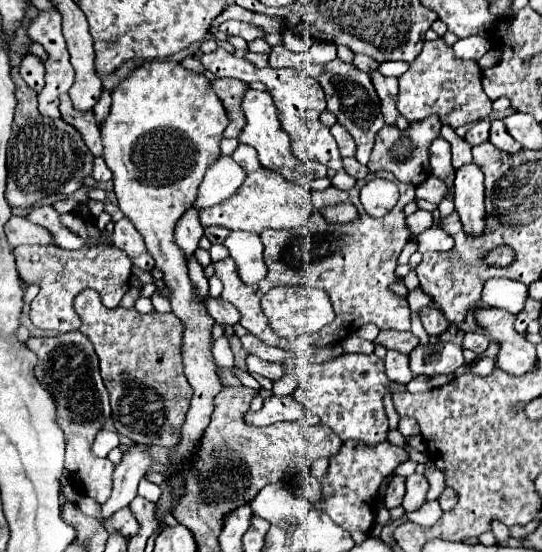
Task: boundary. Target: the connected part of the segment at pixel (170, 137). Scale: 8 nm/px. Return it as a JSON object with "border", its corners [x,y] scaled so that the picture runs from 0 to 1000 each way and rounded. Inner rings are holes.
{"border":[[[284,111],[284,114],[266,114],[262,121],[255,121],[244,132],[244,139],[236,139],[229,150],[221,150],[214,158],[214,165],[207,168],[203,208],[185,230],[188,266],[192,266],[188,284],[196,288],[196,299],[203,303],[203,310],[210,313],[207,328],[210,328],[210,350],[218,357],[221,379],[247,404],[247,411],[262,422],[269,447],[288,473],[288,484],[295,484],[303,491],[303,505],[306,505],[306,513],[314,513],[314,527],[321,527],[321,542],[314,542],[317,563],[339,585],[339,618],[336,618],[336,625],[339,625],[339,676],[347,683],[347,694],[358,705],[358,719],[351,730],[351,745],[343,752],[343,766],[336,774],[336,799],[314,821],[321,853],[306,864],[306,875],[299,882],[299,900],[292,908],[295,926],[303,926],[303,929],[314,926],[314,915],[321,915],[321,908],[336,893],[336,853],[325,853],[325,846],[343,842],[347,832],[354,828],[354,821],[358,821],[358,813],[373,792],[376,774],[384,774],[384,763],[387,763],[387,752],[395,741],[391,726],[410,705],[402,679],[399,679],[399,661],[395,661],[391,639],[387,639],[387,621],[391,621],[387,592],[395,589],[395,578],[384,574],[380,556],[358,538],[358,520],[354,520],[354,509],[347,505],[343,469],[321,440],[321,411],[325,411],[325,400],[336,393],[336,386],[358,368],[358,361],[365,353],[365,335],[373,332],[384,299],[402,288],[402,281],[406,281],[402,259],[406,259],[410,237],[417,230],[421,230],[421,208],[417,208],[417,197],[410,194],[410,183],[391,165],[387,143],[339,125],[325,111]]]}

